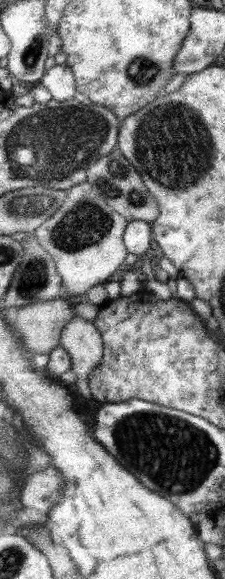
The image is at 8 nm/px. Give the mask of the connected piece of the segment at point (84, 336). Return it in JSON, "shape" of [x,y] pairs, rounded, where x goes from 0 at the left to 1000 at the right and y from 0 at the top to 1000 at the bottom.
{"shape":[[[338,544],[276,570],[267,598],[320,622],[320,642],[338,646],[329,670],[364,684],[400,684],[400,649],[444,632],[462,615],[462,592],[427,563]]]}

